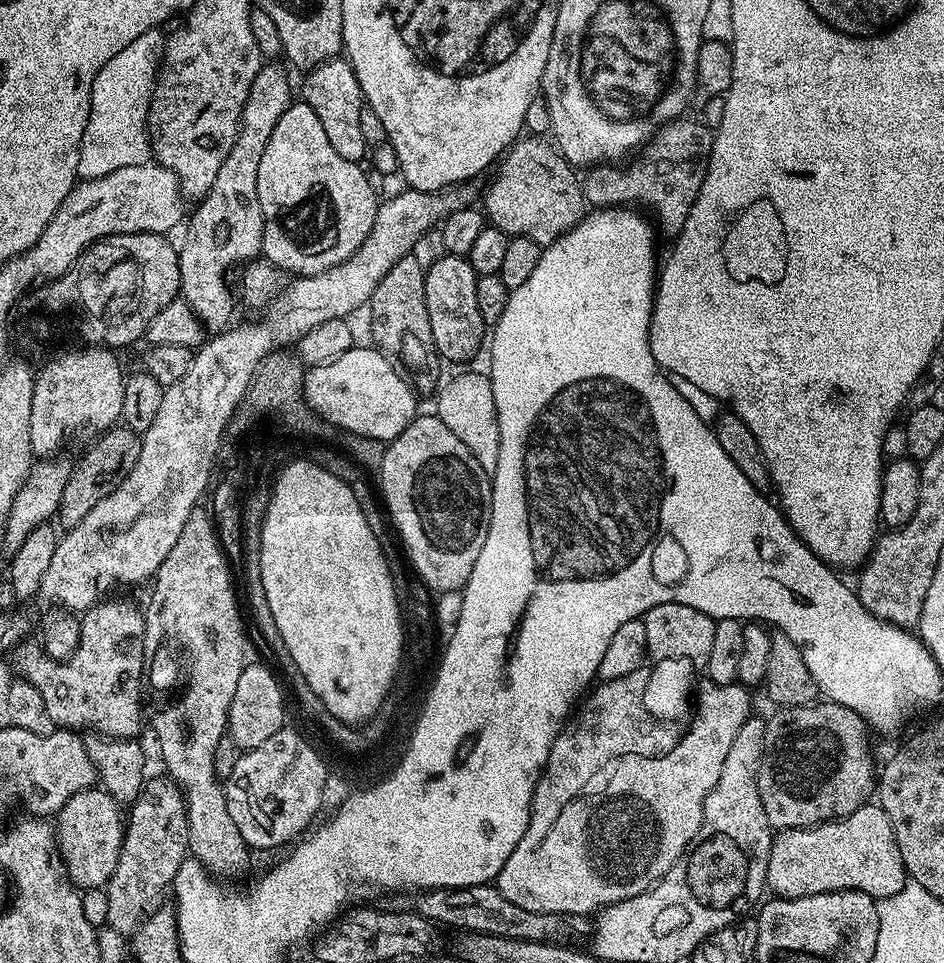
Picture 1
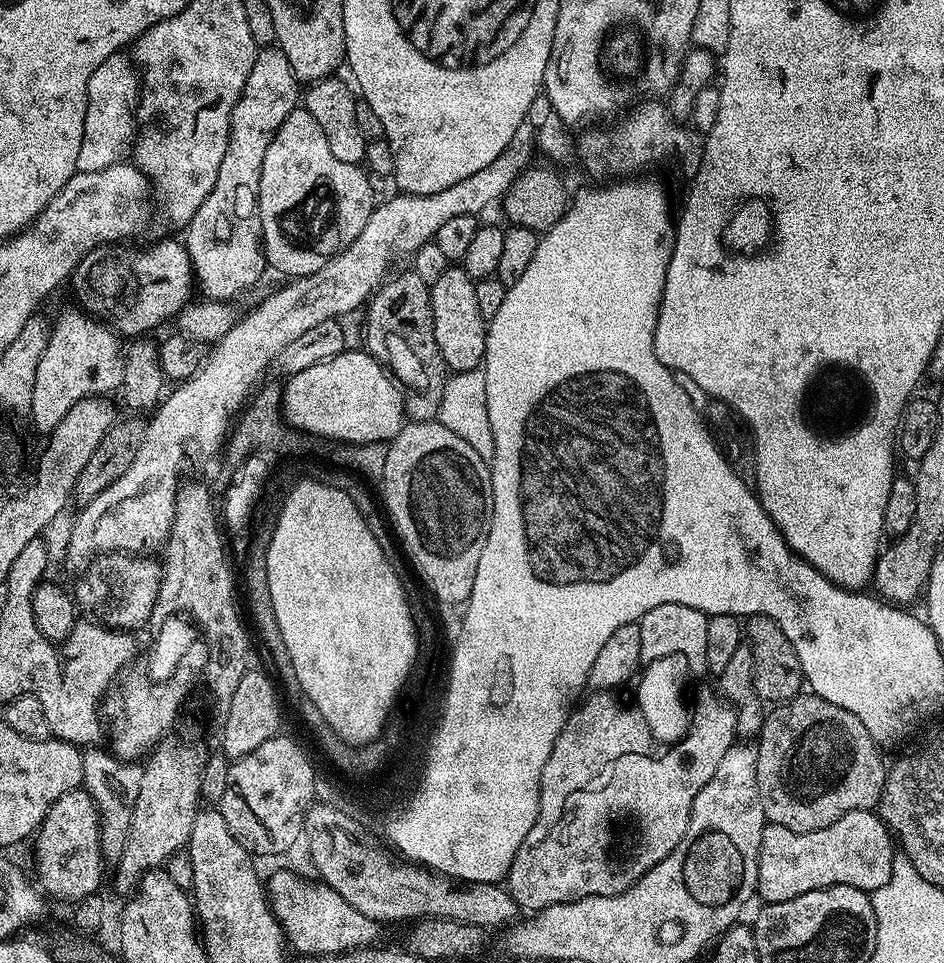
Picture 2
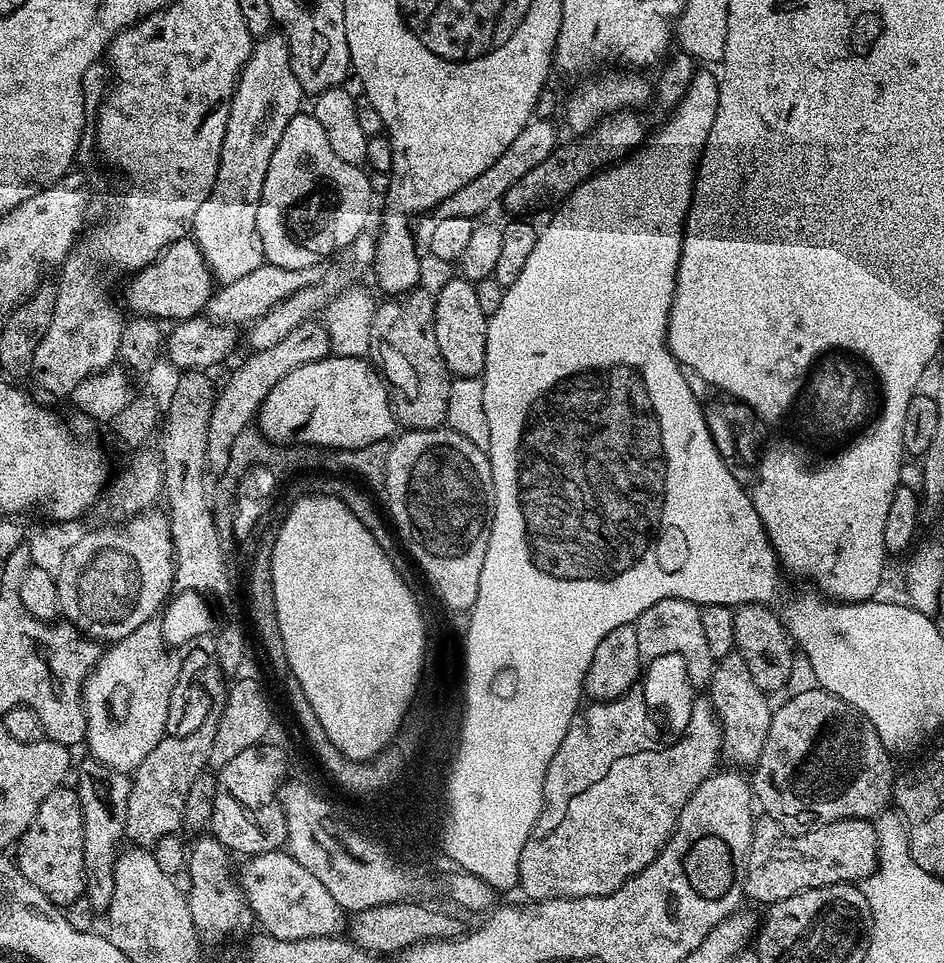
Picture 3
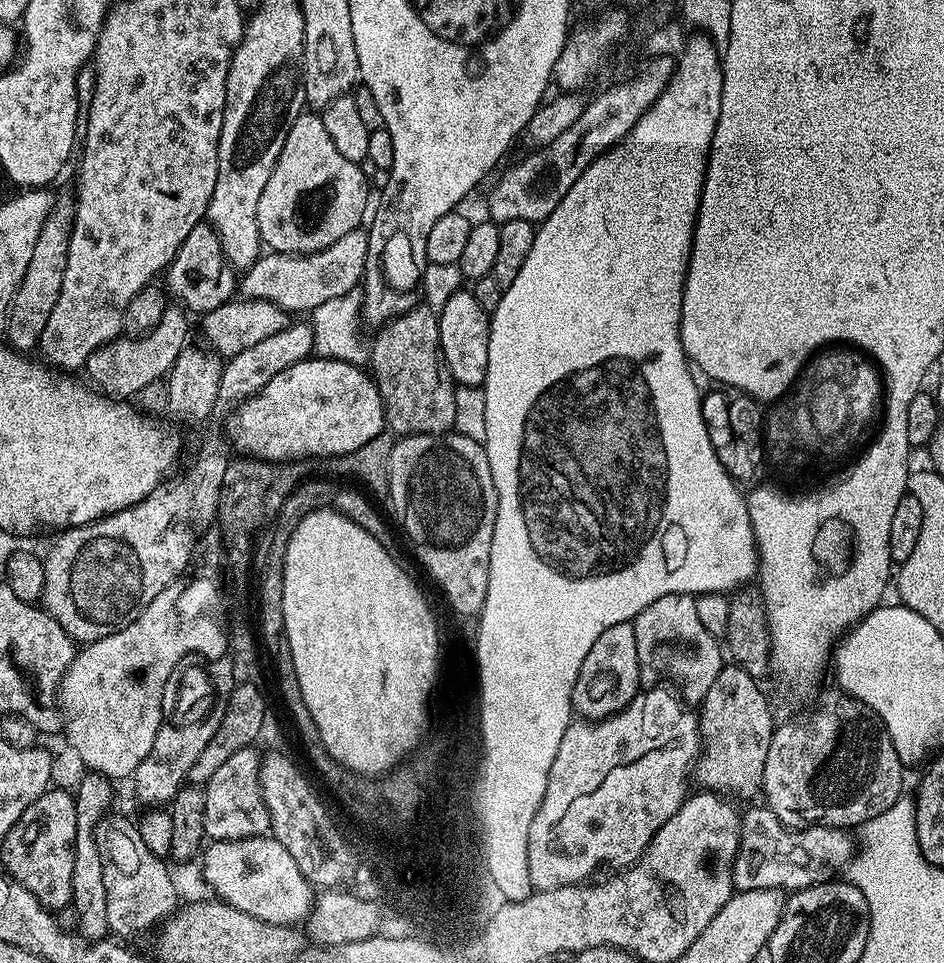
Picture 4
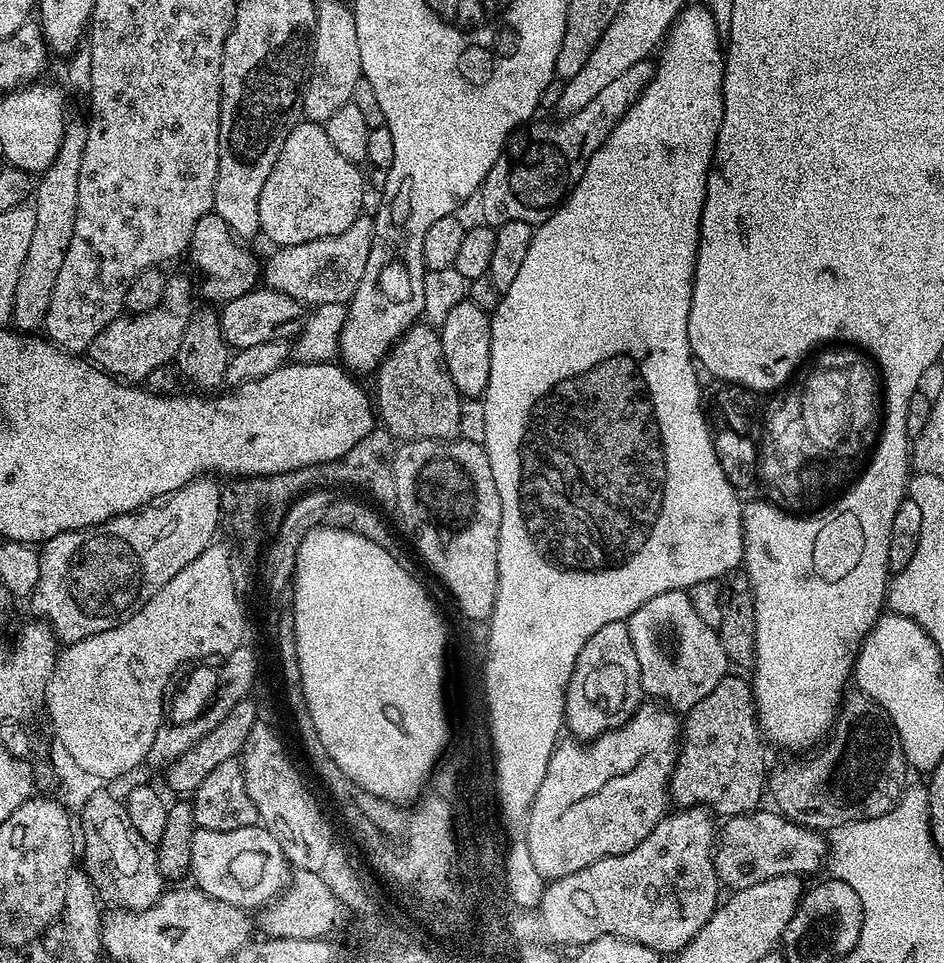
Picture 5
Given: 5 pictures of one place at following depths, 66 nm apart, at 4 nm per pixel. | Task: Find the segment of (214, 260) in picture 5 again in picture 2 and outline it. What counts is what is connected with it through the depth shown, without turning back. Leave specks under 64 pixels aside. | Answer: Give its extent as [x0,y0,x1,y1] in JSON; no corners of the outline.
[74,239,194,338]

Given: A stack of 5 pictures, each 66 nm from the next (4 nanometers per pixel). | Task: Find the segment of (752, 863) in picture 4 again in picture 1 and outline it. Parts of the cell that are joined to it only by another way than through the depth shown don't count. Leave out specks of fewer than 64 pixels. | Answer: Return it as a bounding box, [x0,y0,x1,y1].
[766,802,906,901]

